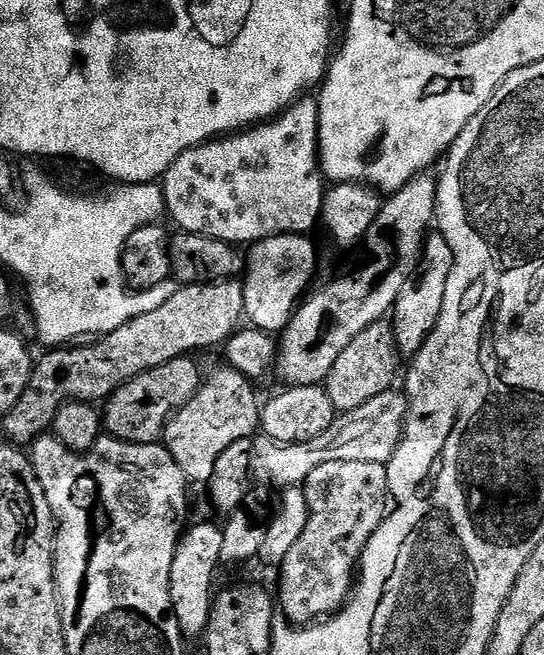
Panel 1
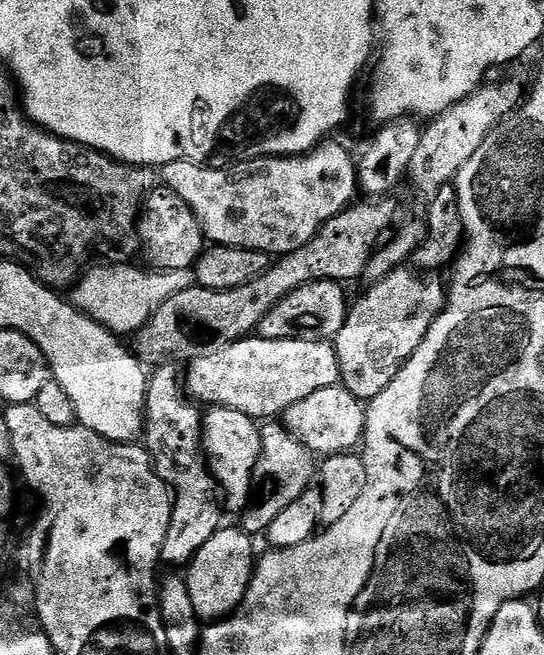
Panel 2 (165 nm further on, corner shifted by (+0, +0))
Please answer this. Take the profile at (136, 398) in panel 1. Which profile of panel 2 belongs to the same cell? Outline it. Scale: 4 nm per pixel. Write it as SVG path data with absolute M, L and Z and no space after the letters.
M244 336L187 361L182 383L191 399L204 406L242 410L257 422L283 417L284 411L318 390L340 384L340 363L332 340Z

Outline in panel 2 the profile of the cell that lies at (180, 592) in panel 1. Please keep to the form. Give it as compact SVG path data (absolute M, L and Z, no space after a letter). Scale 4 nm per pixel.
M160 362L153 367L156 369L151 369L148 378L148 393L144 399L142 444L152 456L152 464L157 474L162 478L162 482L168 484L174 497L170 514L170 530L166 530L166 538L160 547L160 559L165 565L168 563L187 566L198 554L198 550L222 527L222 521L220 521L222 500L218 495L216 479L212 477L212 471L209 470L208 462L204 459L204 421L201 405L190 399L182 383L181 369L176 369L172 364L175 363Z

